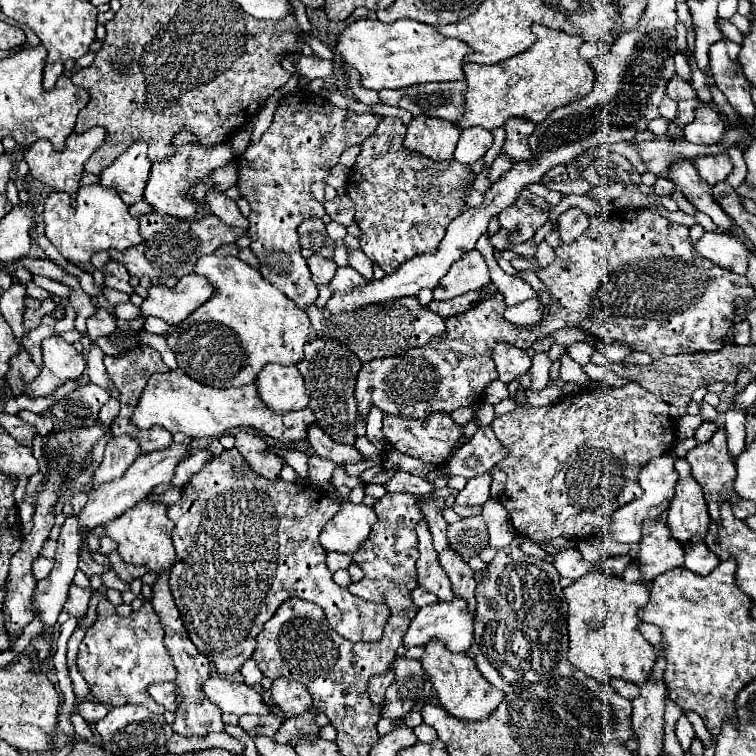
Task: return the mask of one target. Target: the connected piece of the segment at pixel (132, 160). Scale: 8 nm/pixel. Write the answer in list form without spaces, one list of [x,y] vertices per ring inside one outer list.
[[[135,143],[125,153],[121,153],[113,165],[101,173],[101,185],[119,189],[117,193],[127,205],[135,205],[143,199],[143,189],[149,179],[151,161],[147,157],[147,145]]]

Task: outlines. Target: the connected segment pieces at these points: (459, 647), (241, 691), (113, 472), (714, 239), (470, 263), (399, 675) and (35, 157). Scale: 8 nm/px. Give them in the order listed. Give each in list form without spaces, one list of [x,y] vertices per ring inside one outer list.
[[[457,595],[453,597],[453,601],[437,601],[437,605],[425,605],[417,611],[415,619],[411,621],[405,637],[403,637],[403,645],[405,647],[413,647],[413,645],[427,645],[429,639],[439,639],[447,645],[449,651],[453,653],[465,653],[465,649],[469,649],[469,645],[473,645],[473,629],[475,629],[475,613],[469,611],[469,607],[465,605],[465,601],[461,601]]]
[[[211,675],[209,681],[205,681],[203,693],[223,713],[235,713],[239,717],[247,715],[247,713],[255,713],[255,715],[269,713],[263,697],[257,691],[253,691],[245,683],[227,681],[219,675]]]
[[[129,435],[111,437],[111,441],[107,443],[107,449],[105,449],[105,457],[103,457],[101,465],[97,467],[97,471],[93,473],[91,489],[95,489],[97,485],[103,485],[103,483],[109,483],[117,477],[123,477],[139,453],[141,453],[139,445],[133,437],[129,437]]]
[[[705,233],[695,249],[711,259],[713,263],[717,263],[723,269],[729,269],[733,273],[745,275],[747,271],[747,263],[749,263],[749,247],[745,245],[745,241],[741,241],[735,235],[717,235],[717,233]]]
[[[471,249],[439,281],[437,289],[433,289],[433,295],[435,295],[435,299],[445,301],[445,299],[453,299],[457,295],[463,295],[463,293],[467,293],[471,289],[477,291],[477,289],[481,289],[481,287],[485,287],[489,283],[491,283],[489,267],[487,267],[483,255],[477,249]]]
[[[399,657],[391,663],[391,671],[395,673],[395,679],[387,689],[383,715],[399,721],[411,711],[413,705],[423,703],[433,695],[433,685],[419,659]]]
[[[91,127],[91,129],[87,129],[85,133],[71,133],[69,139],[67,139],[67,147],[65,147],[65,151],[61,151],[61,153],[57,153],[57,151],[53,149],[51,141],[41,139],[41,141],[35,141],[35,143],[23,153],[23,157],[25,157],[27,165],[29,165],[29,175],[31,175],[31,177],[35,177],[35,179],[39,179],[41,183],[53,187],[55,191],[65,191],[65,193],[69,193],[71,197],[75,197],[75,193],[77,193],[77,189],[79,189],[79,179],[81,179],[81,175],[83,175],[87,157],[91,157],[103,143],[105,143],[105,129],[103,129],[103,127]]]

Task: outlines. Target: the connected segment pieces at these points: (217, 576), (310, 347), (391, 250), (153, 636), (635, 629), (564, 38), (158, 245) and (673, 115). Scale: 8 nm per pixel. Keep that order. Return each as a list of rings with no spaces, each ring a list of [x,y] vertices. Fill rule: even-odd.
[[[237,449],[223,451],[219,457],[213,457],[209,465],[201,473],[193,475],[183,487],[181,501],[169,507],[169,517],[175,521],[173,545],[177,562],[171,571],[177,571],[177,607],[191,641],[209,657],[219,673],[237,673],[241,669],[241,665],[253,655],[255,637],[263,625],[273,617],[277,607],[291,597],[317,603],[325,611],[329,625],[349,641],[381,639],[389,607],[365,601],[349,593],[349,589],[339,587],[325,565],[327,551],[319,543],[319,533],[333,515],[339,513],[339,509],[341,505],[337,499],[329,497],[323,489],[317,493],[317,487],[313,485],[295,485],[283,479],[269,481],[265,477],[257,477]]]
[[[309,337],[305,343],[305,355],[297,363],[299,373],[305,379],[305,387],[309,393],[309,407],[313,409],[319,425],[327,435],[331,435],[337,443],[353,445],[355,443],[355,415],[357,415],[357,401],[355,401],[355,379],[361,369],[361,361],[357,361],[355,353],[349,353],[343,343],[325,337]]]
[[[383,117],[377,131],[361,143],[361,153],[349,173],[347,181],[347,195],[355,205],[355,223],[363,231],[361,235],[361,251],[375,263],[381,265],[385,273],[393,273],[401,267],[401,261],[409,261],[417,253],[435,253],[441,237],[445,237],[447,225],[459,217],[467,203],[465,195],[473,187],[477,175],[471,171],[469,165],[459,161],[429,161],[419,153],[409,153],[403,147],[405,139],[405,125],[399,123],[399,117]]]
[[[103,599],[97,607],[97,621],[87,629],[85,639],[79,645],[77,669],[89,683],[91,695],[97,703],[103,703],[111,709],[127,703],[143,705],[162,716],[166,710],[149,697],[147,685],[161,681],[161,677],[173,681],[175,667],[163,645],[163,629],[153,605],[145,601],[139,611],[133,611],[129,617],[119,617],[115,607]]]
[[[591,569],[563,593],[569,605],[569,661],[603,683],[607,677],[643,683],[657,661],[657,649],[641,635],[641,619],[637,617],[637,609],[649,601],[651,583],[627,583],[623,577],[609,577],[601,569]]]
[[[533,25],[537,41],[523,53],[505,59],[495,65],[463,63],[463,73],[467,79],[465,93],[465,115],[459,127],[467,129],[473,125],[495,129],[503,125],[509,117],[525,117],[533,123],[541,123],[549,113],[561,105],[569,105],[589,93],[595,73],[591,63],[579,55],[581,35],[565,33],[559,29],[549,29],[547,25]]]
[[[149,213],[141,217],[143,243],[123,251],[123,265],[131,275],[149,277],[151,281],[157,281],[161,273],[169,273],[181,279],[183,275],[193,273],[193,265],[201,255],[213,253],[223,243],[235,243],[245,233],[247,231],[243,229],[233,229],[231,225],[221,223],[215,215],[205,215],[195,221],[183,221],[177,217]]]
[[[665,95],[663,101],[661,101],[661,105],[659,105],[659,111],[661,111],[661,115],[663,115],[667,121],[675,123],[675,119],[677,119],[677,103],[675,103],[673,99],[669,99],[669,97]]]

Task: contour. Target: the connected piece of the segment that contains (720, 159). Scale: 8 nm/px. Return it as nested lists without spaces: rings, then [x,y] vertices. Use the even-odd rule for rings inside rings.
[[[727,153],[697,157],[693,163],[695,163],[697,171],[701,173],[703,181],[707,181],[709,185],[725,181],[727,175],[733,171],[733,163],[731,163],[731,157]]]

